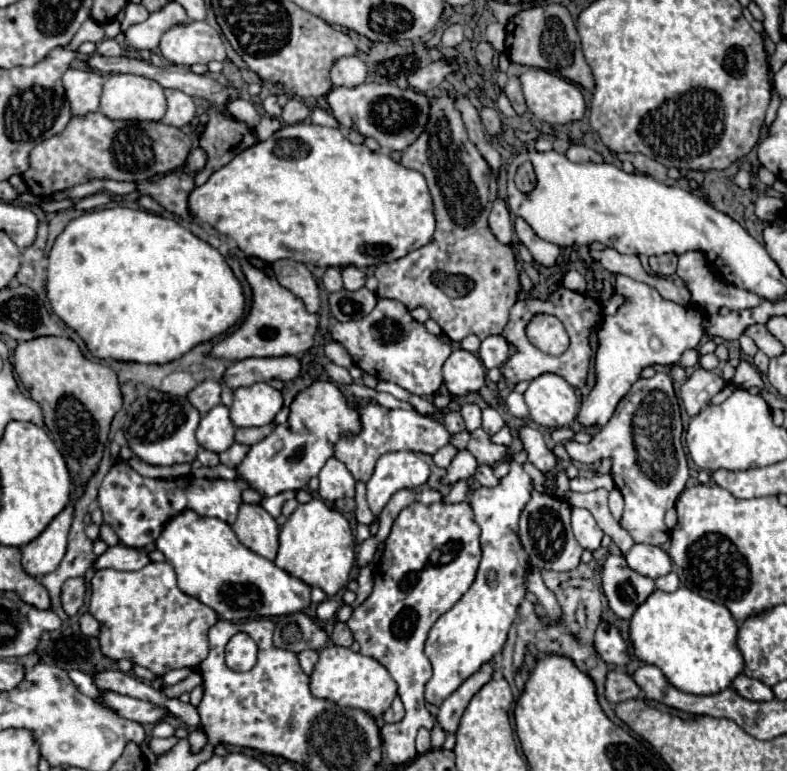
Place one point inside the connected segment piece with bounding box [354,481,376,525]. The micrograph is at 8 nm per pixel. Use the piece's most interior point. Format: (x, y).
(363, 514)

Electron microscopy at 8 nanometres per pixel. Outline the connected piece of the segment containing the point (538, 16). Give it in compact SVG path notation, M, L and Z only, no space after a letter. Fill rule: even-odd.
M564 5L532 7L516 13L506 25L506 55L512 63L540 67L544 71L570 79L588 91L594 89L594 77L588 63L584 61L574 19Z

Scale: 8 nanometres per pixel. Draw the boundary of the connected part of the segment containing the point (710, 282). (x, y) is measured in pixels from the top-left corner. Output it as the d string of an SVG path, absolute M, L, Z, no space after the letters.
M700 251L684 253L678 259L676 275L686 283L692 295L692 307L708 315L718 313L722 307L728 307L730 311L742 311L760 303L758 295L718 279L718 275L708 269L706 259Z

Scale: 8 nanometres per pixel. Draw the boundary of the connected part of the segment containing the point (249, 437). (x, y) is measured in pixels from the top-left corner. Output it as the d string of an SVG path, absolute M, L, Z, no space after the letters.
M266 425L266 427L258 427L258 429L236 429L236 443L258 443L266 435L270 435L272 429L274 429L274 425Z

